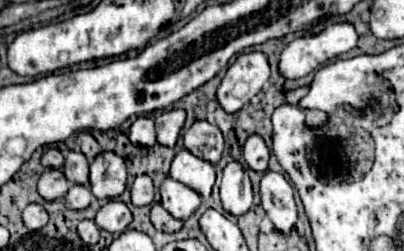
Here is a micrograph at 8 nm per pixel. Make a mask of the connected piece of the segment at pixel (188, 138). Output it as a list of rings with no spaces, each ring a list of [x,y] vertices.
[[[196,121],[184,133],[184,147],[204,161],[218,163],[224,149],[224,139],[216,125],[210,125],[208,121]]]

